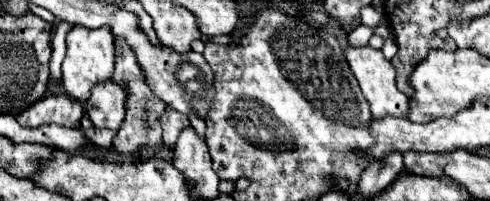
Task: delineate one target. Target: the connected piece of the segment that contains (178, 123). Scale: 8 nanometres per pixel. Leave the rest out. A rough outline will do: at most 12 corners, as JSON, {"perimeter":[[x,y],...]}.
{"perimeter":[[172,106],[160,116],[164,144],[172,150],[188,116]]}

